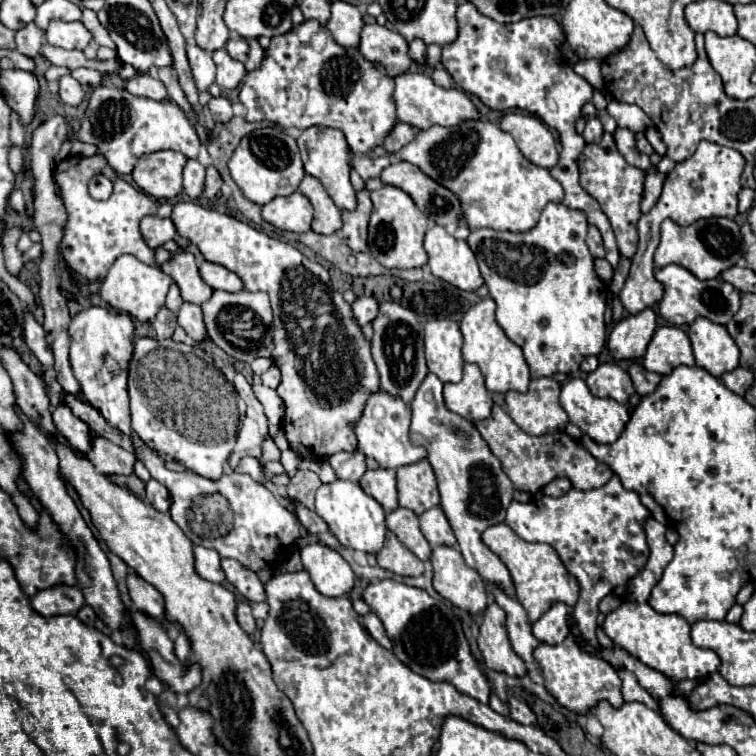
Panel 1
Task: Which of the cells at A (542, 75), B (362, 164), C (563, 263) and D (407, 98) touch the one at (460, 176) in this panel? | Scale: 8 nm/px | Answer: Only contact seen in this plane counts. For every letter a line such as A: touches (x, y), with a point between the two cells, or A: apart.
A: touches (559, 183)
B: touches (381, 156)
C: touches (519, 232)
D: touches (451, 126)

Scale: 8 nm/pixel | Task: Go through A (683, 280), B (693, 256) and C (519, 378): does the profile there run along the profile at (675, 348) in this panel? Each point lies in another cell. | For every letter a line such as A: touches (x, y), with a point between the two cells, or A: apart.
A: touches (677, 326)
B: apart
C: apart

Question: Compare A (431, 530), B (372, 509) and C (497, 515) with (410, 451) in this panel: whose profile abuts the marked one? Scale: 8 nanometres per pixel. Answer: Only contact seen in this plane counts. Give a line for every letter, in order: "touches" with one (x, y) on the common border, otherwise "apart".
A: apart
B: apart
C: touches (409, 436)

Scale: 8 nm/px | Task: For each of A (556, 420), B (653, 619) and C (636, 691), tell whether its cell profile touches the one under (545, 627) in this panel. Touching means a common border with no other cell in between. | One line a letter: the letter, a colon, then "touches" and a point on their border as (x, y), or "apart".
A: apart
B: apart
C: apart

